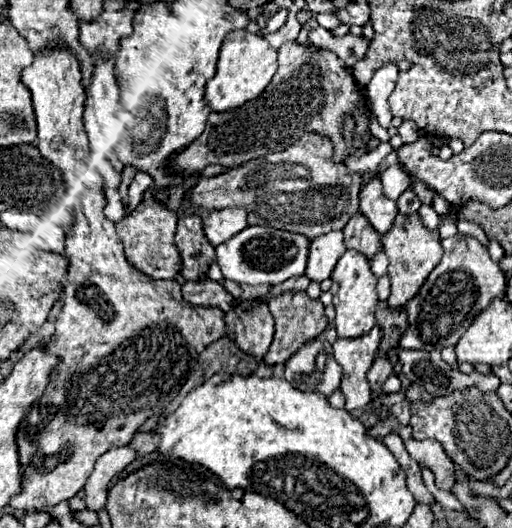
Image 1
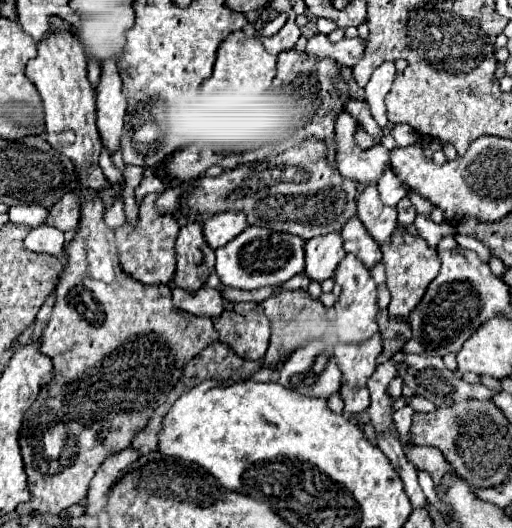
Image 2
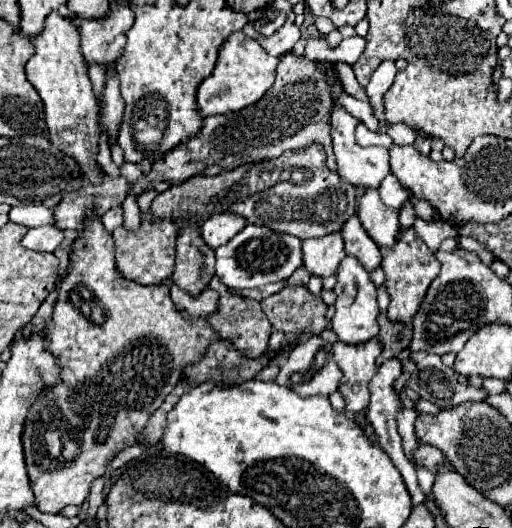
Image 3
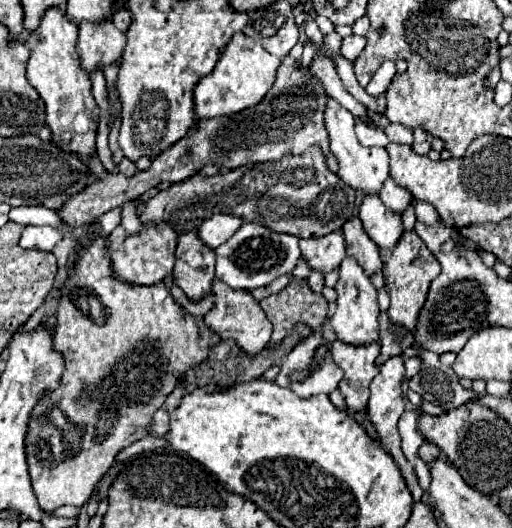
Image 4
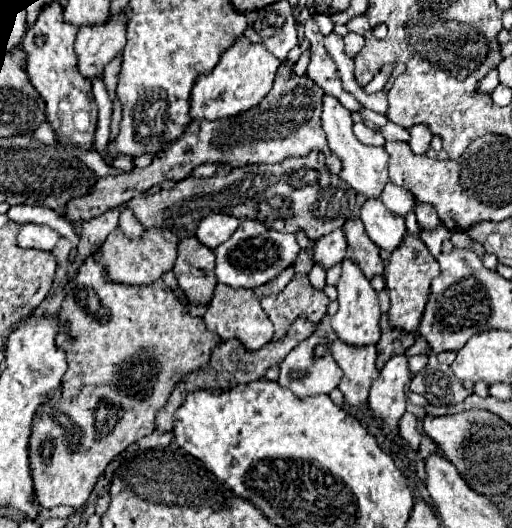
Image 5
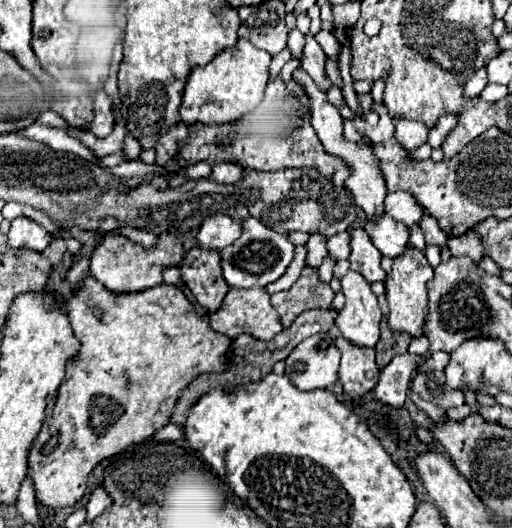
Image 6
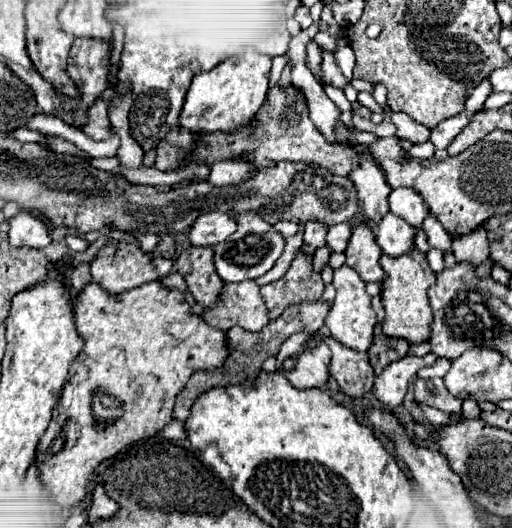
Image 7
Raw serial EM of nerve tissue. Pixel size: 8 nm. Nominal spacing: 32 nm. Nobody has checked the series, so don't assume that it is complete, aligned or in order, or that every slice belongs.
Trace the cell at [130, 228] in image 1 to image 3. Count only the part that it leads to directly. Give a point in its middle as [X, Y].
[147, 256]

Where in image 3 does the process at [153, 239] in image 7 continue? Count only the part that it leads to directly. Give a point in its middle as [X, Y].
[132, 214]

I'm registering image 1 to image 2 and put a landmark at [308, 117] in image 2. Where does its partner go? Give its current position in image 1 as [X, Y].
[309, 114]

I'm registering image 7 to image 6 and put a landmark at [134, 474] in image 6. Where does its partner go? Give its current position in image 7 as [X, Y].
[135, 477]

